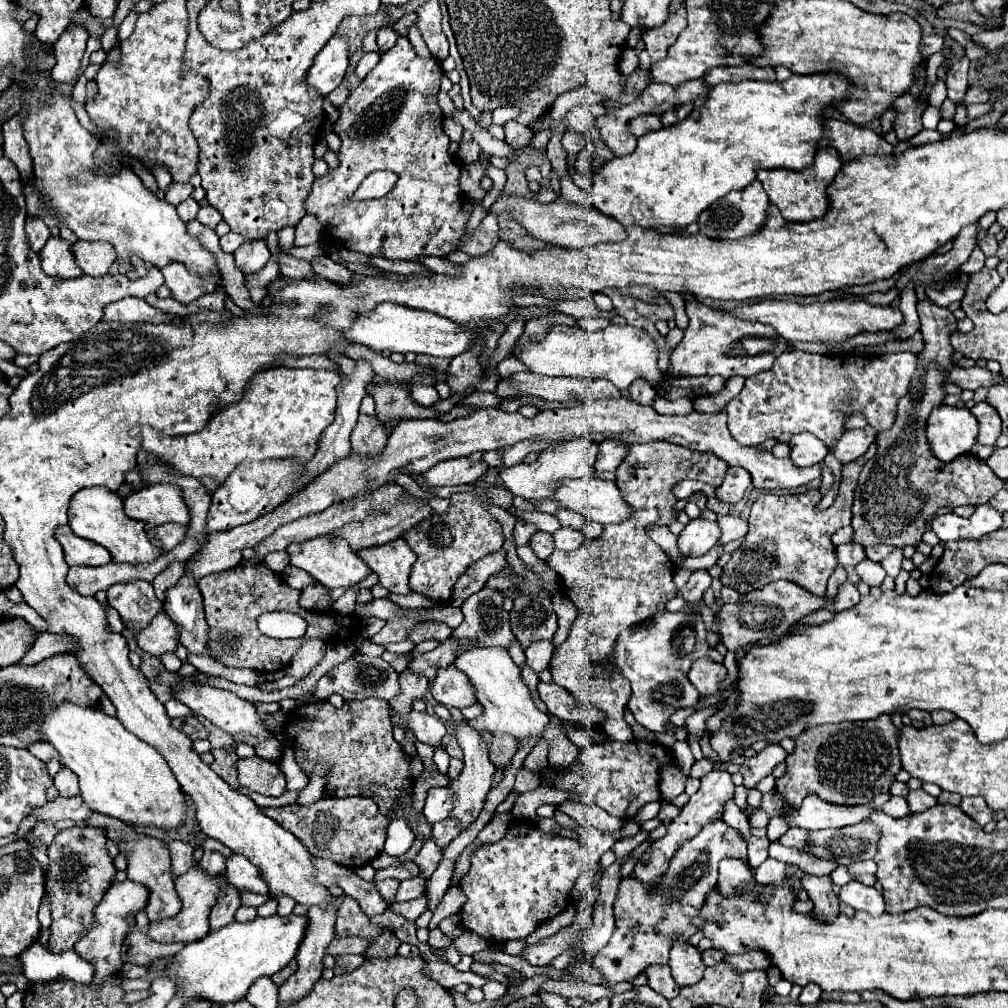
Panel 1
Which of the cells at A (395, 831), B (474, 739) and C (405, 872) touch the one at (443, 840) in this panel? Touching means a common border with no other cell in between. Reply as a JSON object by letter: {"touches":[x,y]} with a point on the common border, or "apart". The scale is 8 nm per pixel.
{"A":"apart","B":{"touches":[457,820]},"C":"apart"}

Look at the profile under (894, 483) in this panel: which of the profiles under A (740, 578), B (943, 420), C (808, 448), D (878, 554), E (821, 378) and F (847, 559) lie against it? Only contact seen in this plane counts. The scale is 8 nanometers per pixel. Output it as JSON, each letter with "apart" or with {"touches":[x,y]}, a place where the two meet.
{"A":{"touches":[856,483]},"B":{"touches":[930,444]},"C":"apart","D":{"touches":[880,544]},"E":{"touches":[901,397]},"F":{"touches":[857,543]}}

